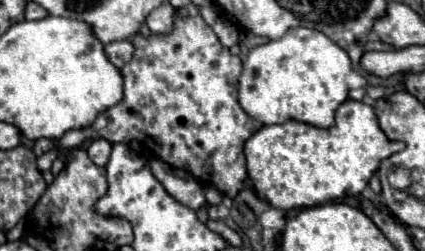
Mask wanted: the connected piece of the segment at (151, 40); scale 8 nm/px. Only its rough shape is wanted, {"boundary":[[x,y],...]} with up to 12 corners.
{"boundary":[[197,17],[135,33],[85,139],[145,143],[235,197],[261,127],[241,59]]}

